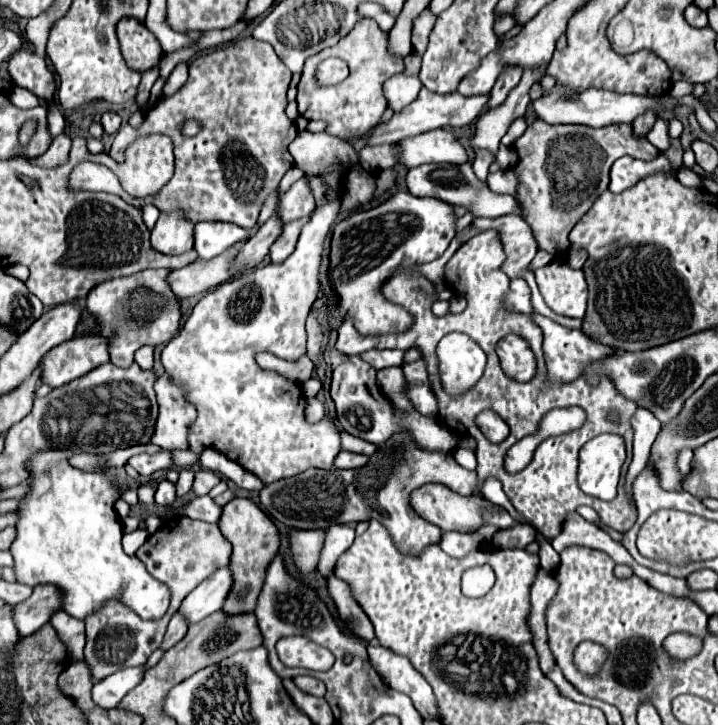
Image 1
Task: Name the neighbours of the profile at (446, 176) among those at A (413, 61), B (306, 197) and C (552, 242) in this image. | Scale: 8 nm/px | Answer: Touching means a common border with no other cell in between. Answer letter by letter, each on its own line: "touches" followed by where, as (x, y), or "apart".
A: apart
B: apart
C: touches (520, 204)

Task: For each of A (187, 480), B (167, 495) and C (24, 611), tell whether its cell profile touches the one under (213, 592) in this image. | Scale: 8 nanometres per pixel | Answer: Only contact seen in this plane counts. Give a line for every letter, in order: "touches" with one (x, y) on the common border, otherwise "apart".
A: apart
B: apart
C: apart

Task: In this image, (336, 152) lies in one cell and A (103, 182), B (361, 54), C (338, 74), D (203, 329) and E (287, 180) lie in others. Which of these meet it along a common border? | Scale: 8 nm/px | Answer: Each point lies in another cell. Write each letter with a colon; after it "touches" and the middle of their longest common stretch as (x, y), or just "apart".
A: touches (289, 150)
B: touches (334, 135)
C: apart
D: touches (330, 165)
E: touches (299, 168)

